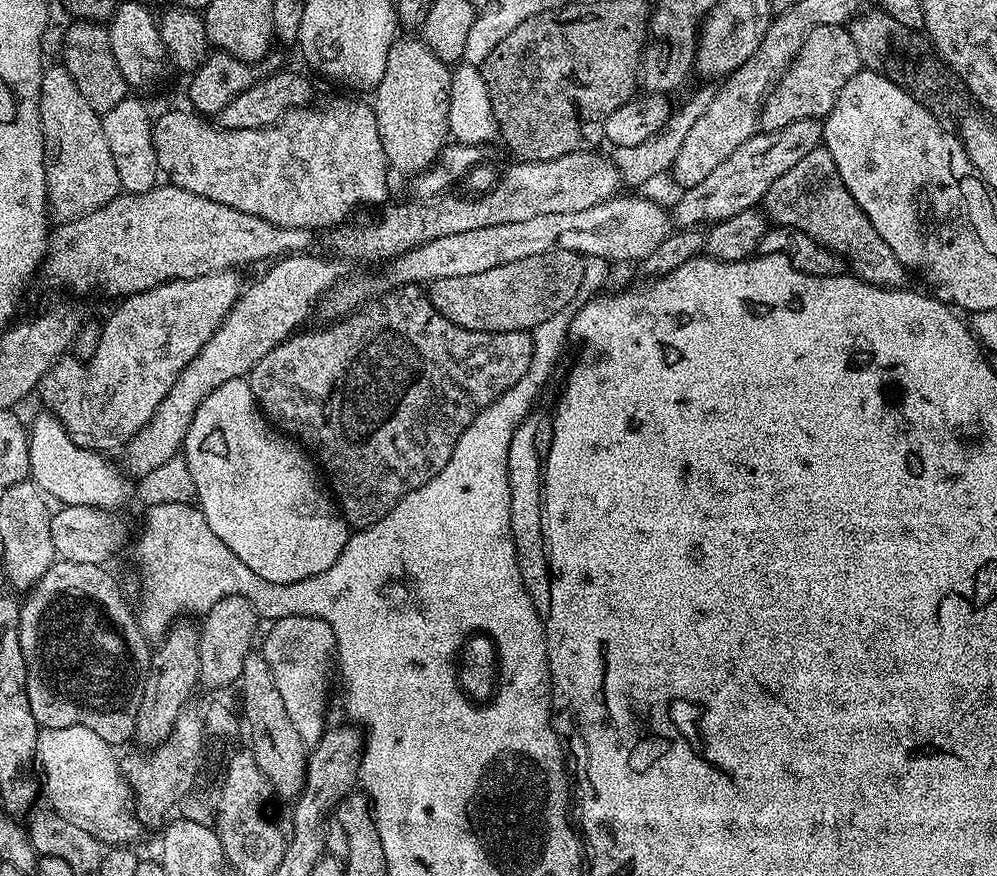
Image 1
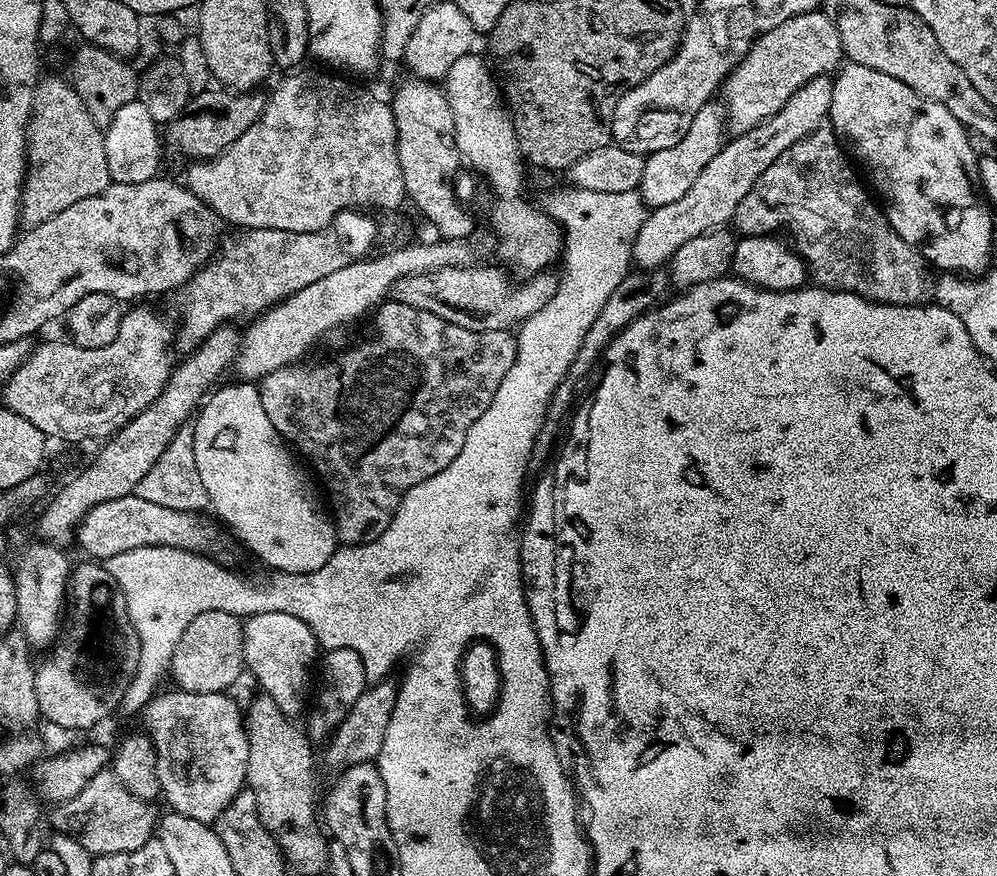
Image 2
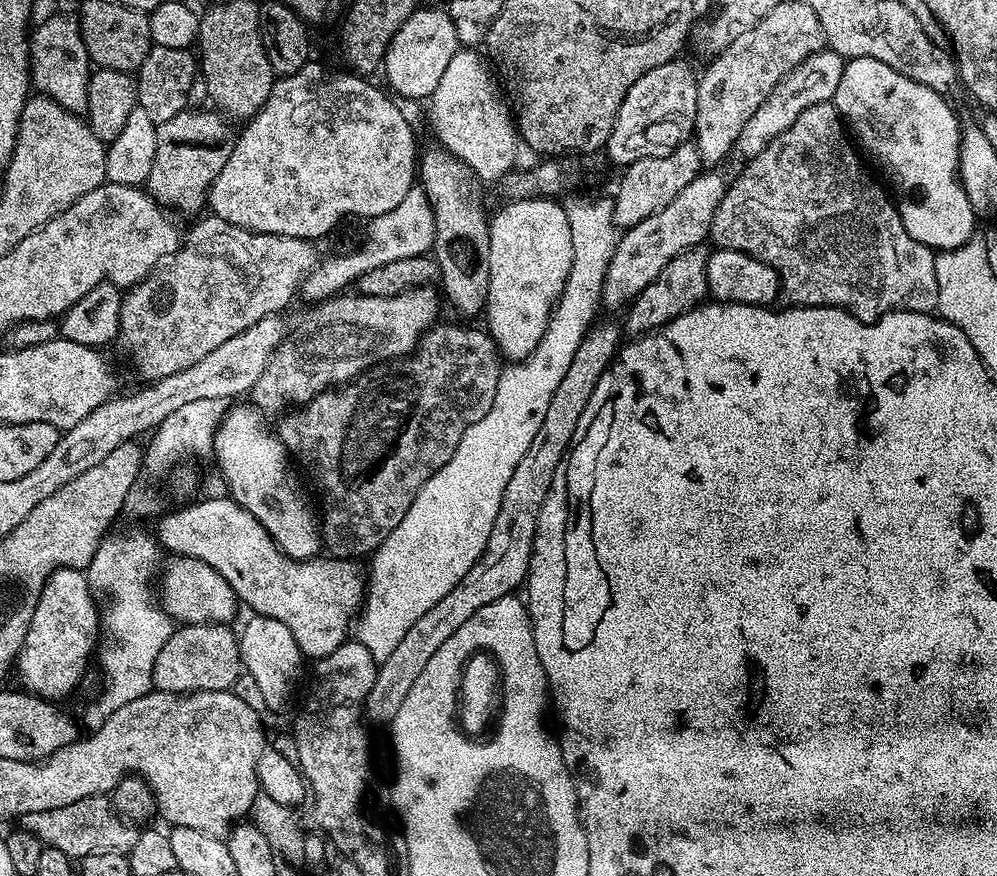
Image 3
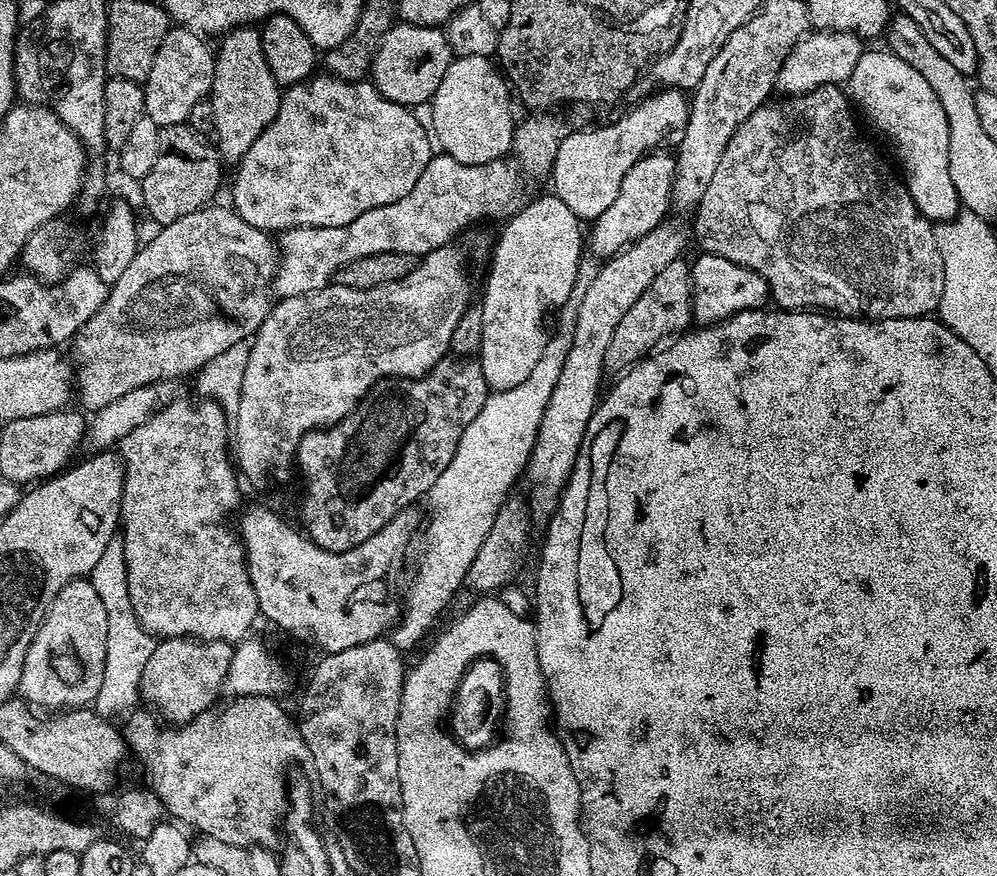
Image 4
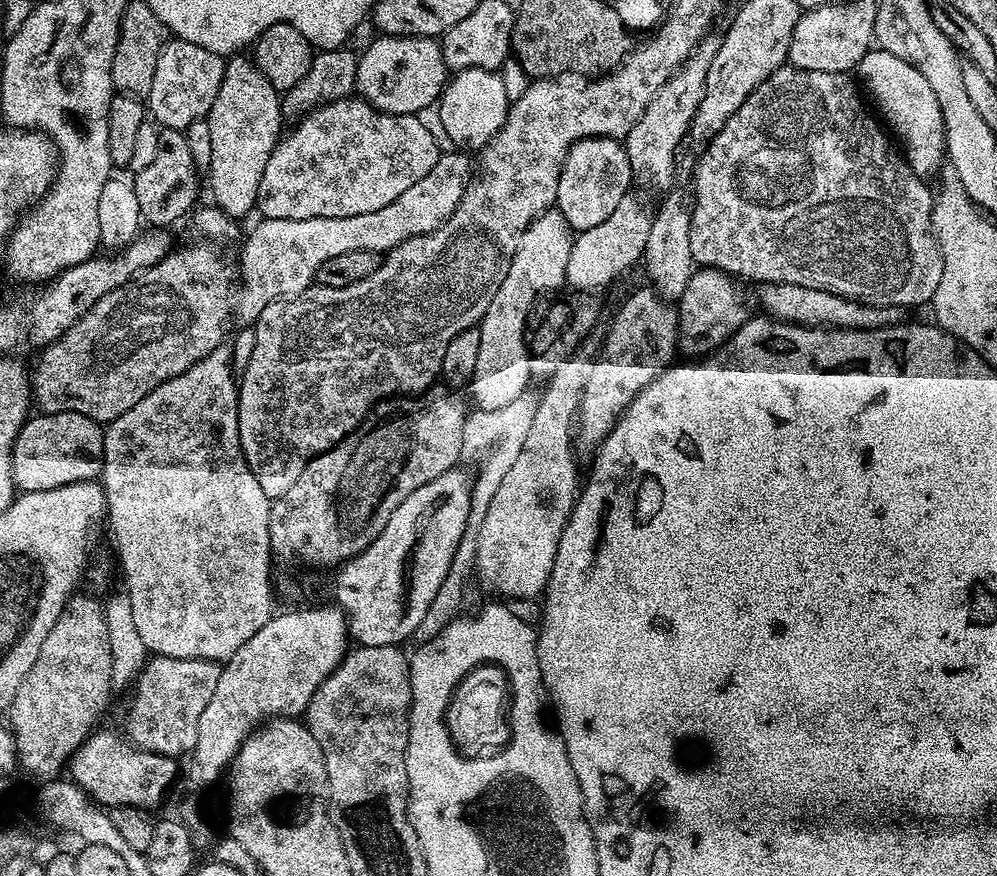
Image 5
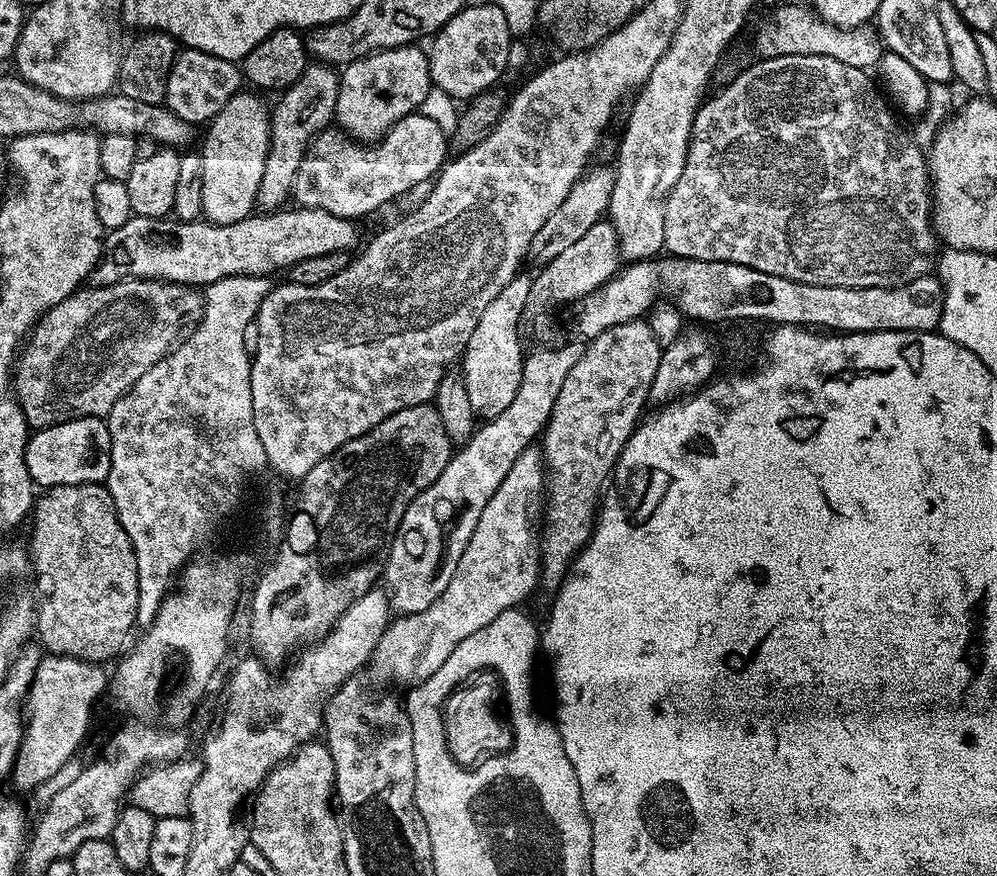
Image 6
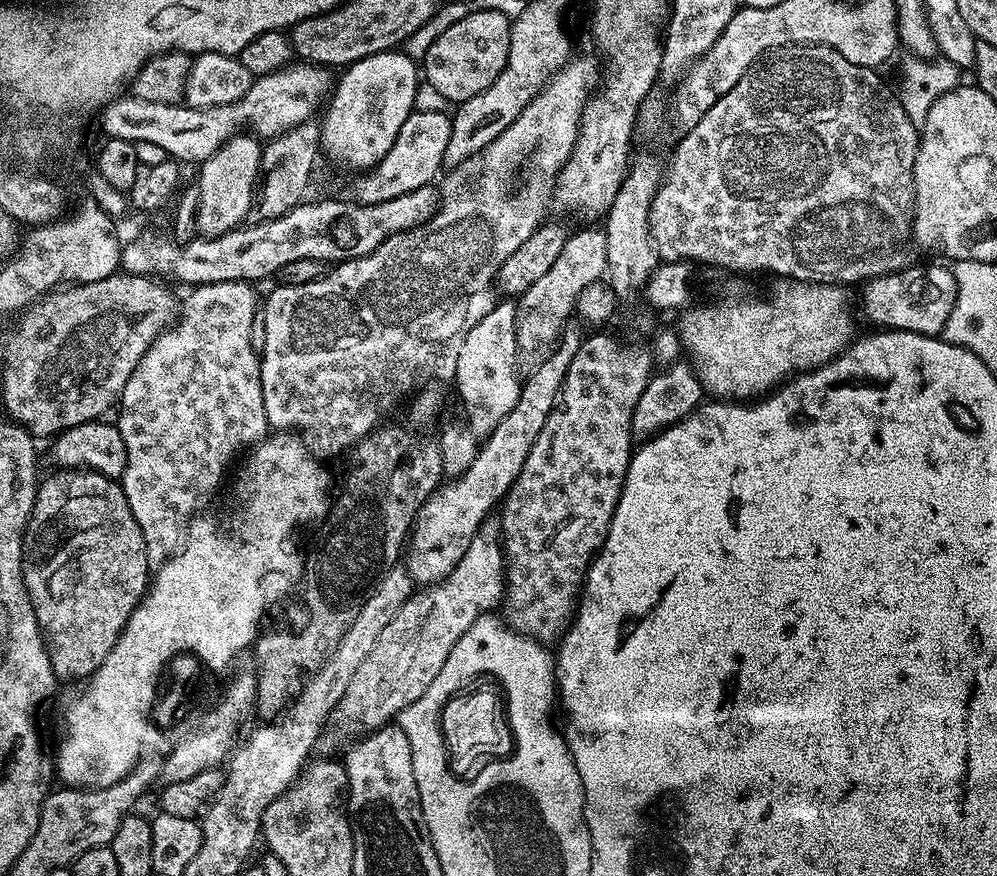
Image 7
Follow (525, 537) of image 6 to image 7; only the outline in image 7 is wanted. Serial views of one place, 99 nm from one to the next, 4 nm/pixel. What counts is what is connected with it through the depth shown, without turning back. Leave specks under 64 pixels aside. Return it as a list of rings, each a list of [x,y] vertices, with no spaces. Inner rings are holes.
[[[477,538],[470,542],[466,554],[456,566],[439,582],[425,587],[423,590],[413,591],[410,599],[394,614],[390,626],[382,630],[382,638],[374,642],[374,650],[366,657],[366,662],[358,666],[354,678],[350,678],[350,686],[346,686],[346,694],[336,703],[330,715],[330,728],[336,736],[352,736],[360,738],[378,728],[385,727],[395,721],[410,702],[418,702],[422,694],[428,692],[430,682],[434,682],[438,670],[442,670],[442,662],[446,662],[446,654],[470,630],[470,626],[478,617],[485,615],[495,603],[501,601],[506,583],[506,569],[501,547],[492,540]]]

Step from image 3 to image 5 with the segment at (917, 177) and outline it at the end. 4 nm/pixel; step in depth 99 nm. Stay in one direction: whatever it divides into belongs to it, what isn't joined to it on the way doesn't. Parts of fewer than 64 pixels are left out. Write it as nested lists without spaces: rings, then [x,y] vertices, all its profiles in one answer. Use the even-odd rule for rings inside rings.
[[[870,50],[864,55],[858,76],[861,81],[864,79],[868,83],[868,88],[880,107],[879,115],[892,123],[891,131],[898,140],[900,135],[912,169],[919,176],[927,177],[928,172],[934,171],[939,166],[940,159],[943,161],[946,156],[944,119],[938,106],[938,98],[934,98],[934,90],[930,90],[930,82],[926,82],[926,78],[922,78],[920,71],[910,62],[883,50]]]

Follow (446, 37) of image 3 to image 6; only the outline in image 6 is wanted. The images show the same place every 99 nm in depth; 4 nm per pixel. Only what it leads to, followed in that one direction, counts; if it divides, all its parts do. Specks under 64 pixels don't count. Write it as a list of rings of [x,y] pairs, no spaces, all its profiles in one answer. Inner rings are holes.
[[[404,44],[400,48],[383,48],[381,52],[371,52],[370,55],[363,56],[360,60],[352,61],[342,72],[335,123],[347,129],[353,137],[368,138],[371,137],[368,135],[373,132],[373,137],[379,138],[393,124],[397,124],[402,118],[413,115],[428,92],[434,88],[428,65],[428,55],[429,53],[425,49],[423,51],[416,44]]]

